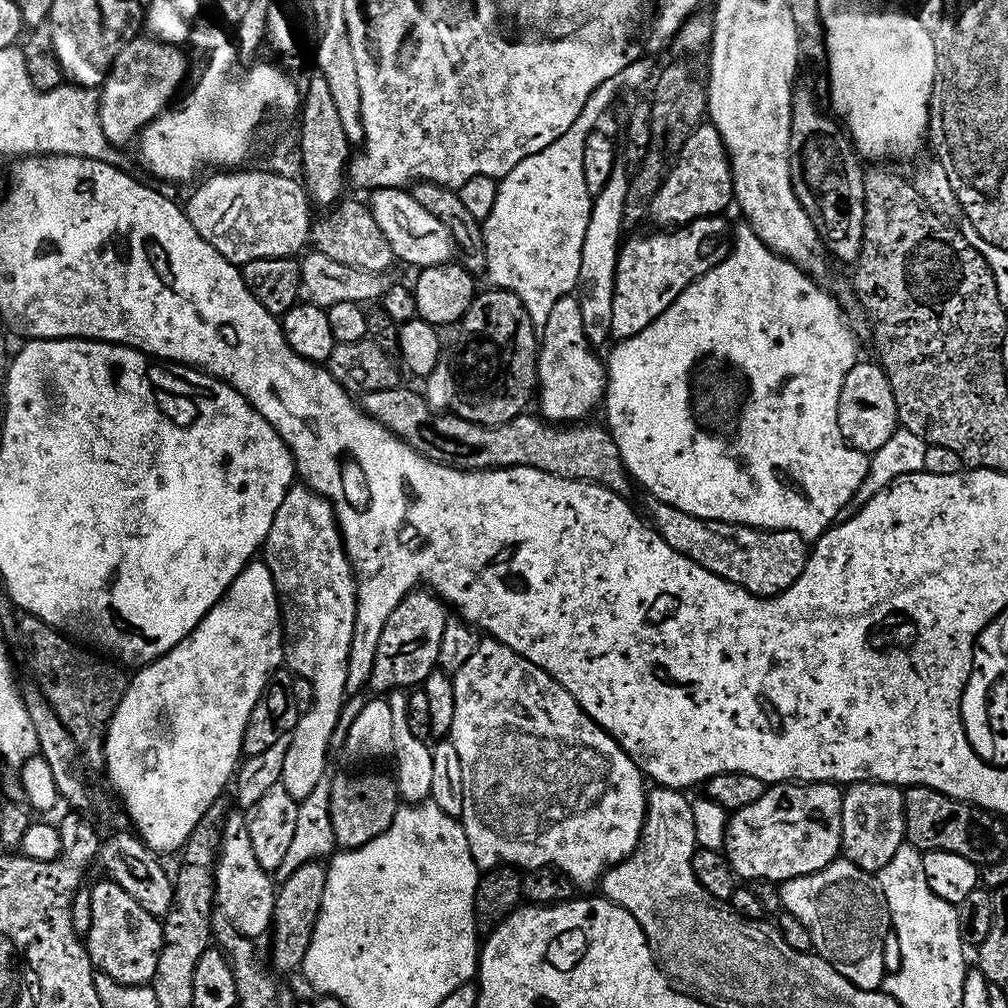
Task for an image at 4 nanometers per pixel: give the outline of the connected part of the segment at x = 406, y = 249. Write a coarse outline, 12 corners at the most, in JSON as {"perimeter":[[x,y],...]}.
{"perimeter":[[403,188],[370,207],[402,265],[451,264],[450,230]]}

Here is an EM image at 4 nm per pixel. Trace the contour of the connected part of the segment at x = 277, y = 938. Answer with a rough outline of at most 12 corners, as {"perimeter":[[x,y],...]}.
{"perimeter":[[307,864],[279,885],[275,971],[303,969],[326,898],[327,867]]}

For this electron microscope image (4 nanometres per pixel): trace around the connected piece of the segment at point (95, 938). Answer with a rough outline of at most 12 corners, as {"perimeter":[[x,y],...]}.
{"perimeter":[[121,884],[92,892],[97,973],[151,985],[164,925]]}

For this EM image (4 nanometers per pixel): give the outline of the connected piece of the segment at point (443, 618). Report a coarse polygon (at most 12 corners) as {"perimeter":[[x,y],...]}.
{"perimeter":[[411,592],[390,614],[373,693],[416,690],[438,668],[449,605]]}

